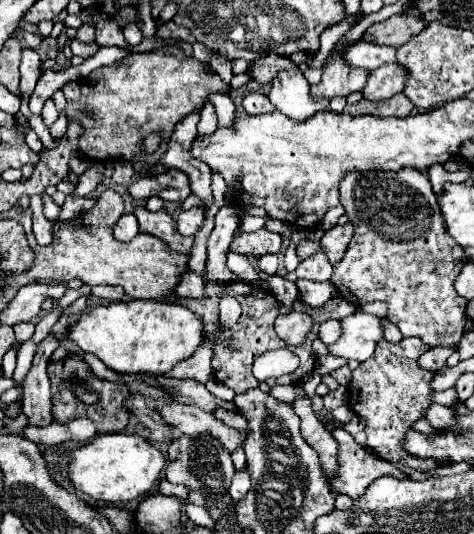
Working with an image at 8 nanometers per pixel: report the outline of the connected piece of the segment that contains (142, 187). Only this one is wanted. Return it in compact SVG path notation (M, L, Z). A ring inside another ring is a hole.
M165 170L157 176L141 176L133 184L129 184L127 192L135 200L147 200L151 196L159 196L169 202L183 202L189 194L189 178L181 170Z

